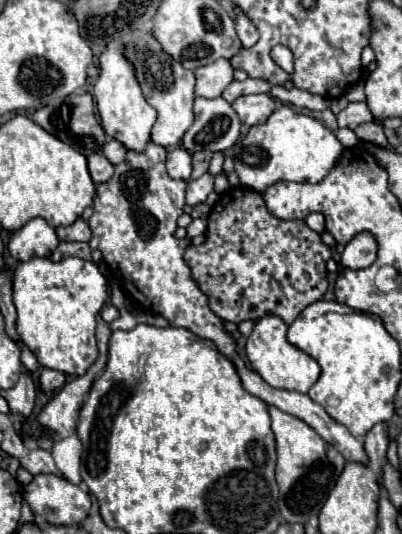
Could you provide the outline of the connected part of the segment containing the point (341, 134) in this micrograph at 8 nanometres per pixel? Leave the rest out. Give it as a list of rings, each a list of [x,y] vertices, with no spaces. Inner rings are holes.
[[[339,129],[337,131],[337,139],[343,143],[343,147],[355,147],[359,143],[357,135],[351,129]]]

